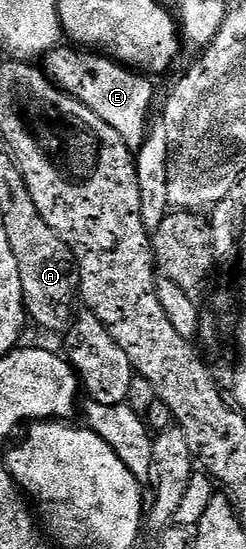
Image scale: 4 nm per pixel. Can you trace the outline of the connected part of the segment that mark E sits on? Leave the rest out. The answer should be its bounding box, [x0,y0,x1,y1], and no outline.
[42,46,152,146]

